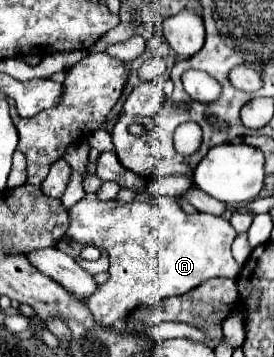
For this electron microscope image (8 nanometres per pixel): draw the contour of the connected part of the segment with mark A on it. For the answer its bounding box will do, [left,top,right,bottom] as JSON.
[67,193,243,327]

